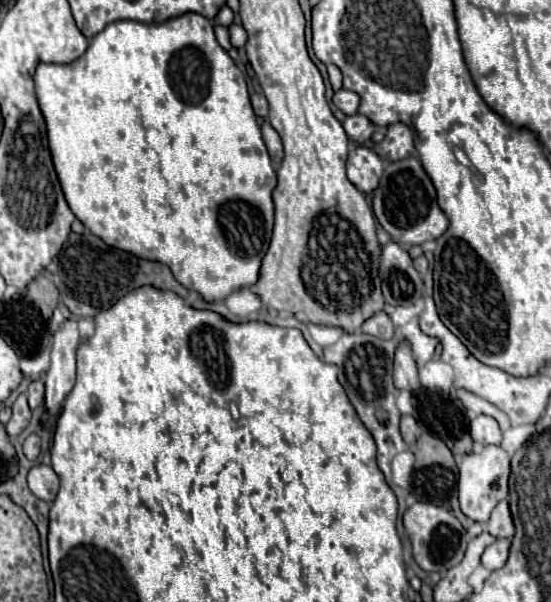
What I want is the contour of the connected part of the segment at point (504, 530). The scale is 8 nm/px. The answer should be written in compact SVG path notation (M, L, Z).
M507 501L497 503L497 507L491 511L487 531L499 539L511 539L513 537L515 529L513 529L513 521L511 521L511 515L507 509Z

